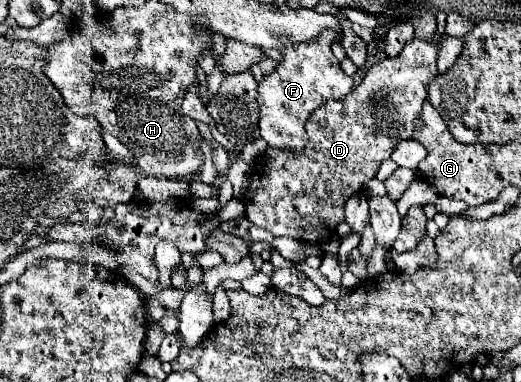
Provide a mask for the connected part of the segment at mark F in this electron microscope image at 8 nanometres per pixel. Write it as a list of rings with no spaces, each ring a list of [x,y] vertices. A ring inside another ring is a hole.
[[[329,29],[319,35],[313,43],[293,43],[291,39],[283,39],[287,49],[281,51],[283,61],[277,65],[277,69],[267,75],[259,83],[259,97],[257,103],[261,107],[259,113],[259,135],[265,139],[269,147],[277,147],[291,153],[301,153],[307,143],[307,131],[305,123],[311,113],[331,99],[343,99],[353,87],[353,77],[347,77],[335,55],[331,53],[331,43],[337,35]]]

